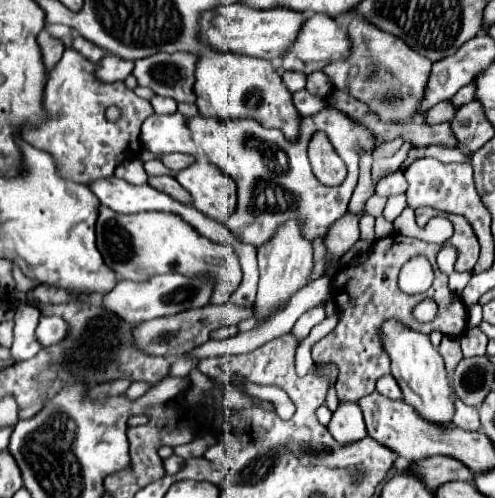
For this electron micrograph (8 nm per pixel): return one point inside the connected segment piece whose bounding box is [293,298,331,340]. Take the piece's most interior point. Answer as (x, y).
(315, 315)

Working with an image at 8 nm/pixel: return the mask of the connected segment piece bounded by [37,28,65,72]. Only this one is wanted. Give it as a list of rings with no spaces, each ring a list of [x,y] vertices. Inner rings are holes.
[[[43,28],[39,32],[39,46],[41,46],[41,52],[43,52],[43,60],[45,60],[45,66],[47,66],[47,72],[61,60],[61,54],[65,52],[65,46],[59,38],[51,36],[47,32],[47,28]]]

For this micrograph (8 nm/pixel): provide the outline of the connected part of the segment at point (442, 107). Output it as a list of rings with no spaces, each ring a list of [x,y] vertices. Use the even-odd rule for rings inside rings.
[[[439,102],[435,104],[427,116],[425,116],[425,124],[439,124],[439,122],[449,122],[455,116],[455,108],[449,102]]]

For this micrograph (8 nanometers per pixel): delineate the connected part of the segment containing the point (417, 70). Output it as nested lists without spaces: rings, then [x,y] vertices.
[[[355,16],[351,20],[347,34],[351,40],[351,54],[343,62],[337,60],[323,68],[333,86],[365,102],[385,122],[411,120],[415,104],[419,104],[423,98],[425,82],[431,74],[431,62],[405,46],[401,38],[393,38],[393,34],[377,30],[377,26],[365,22],[365,18],[361,16]]]

